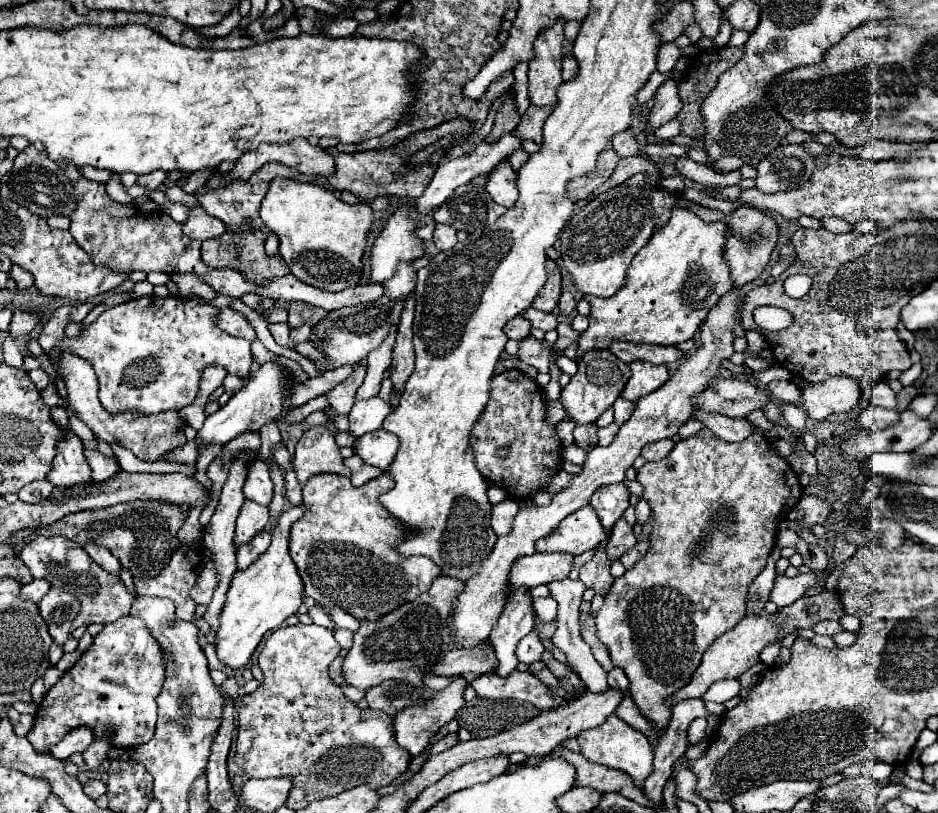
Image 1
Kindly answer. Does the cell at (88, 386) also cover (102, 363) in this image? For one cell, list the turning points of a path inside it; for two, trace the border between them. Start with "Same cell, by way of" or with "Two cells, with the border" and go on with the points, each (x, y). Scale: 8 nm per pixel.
Two cells, with the border (64, 350), (68, 350), (73, 354), (77, 353), (77, 356), (89, 362), (97, 375), (99, 383), (98, 397), (103, 408), (109, 414), (117, 414)

